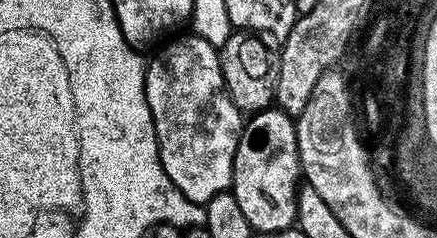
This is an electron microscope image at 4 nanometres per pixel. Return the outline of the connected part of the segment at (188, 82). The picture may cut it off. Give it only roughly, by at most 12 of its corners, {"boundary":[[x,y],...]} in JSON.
{"boundary":[[193,32],[148,61],[162,168],[201,206],[245,122]]}

